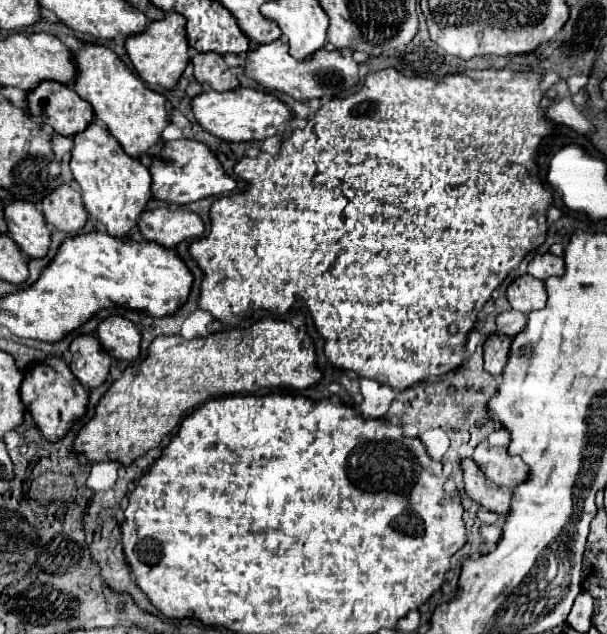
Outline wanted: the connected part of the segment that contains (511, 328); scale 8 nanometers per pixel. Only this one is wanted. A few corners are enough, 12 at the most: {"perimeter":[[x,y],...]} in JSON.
{"perimeter":[[514,309],[496,315],[498,333],[512,337],[526,327]]}

